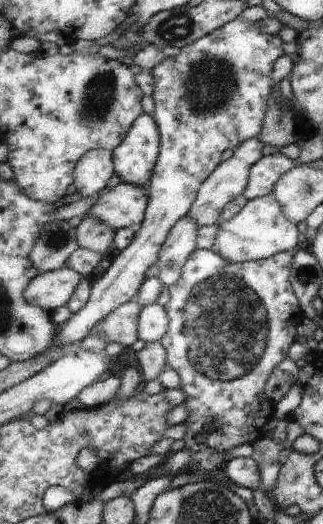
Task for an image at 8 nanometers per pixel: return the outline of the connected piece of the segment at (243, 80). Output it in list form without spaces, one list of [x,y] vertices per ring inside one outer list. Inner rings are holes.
[[[237,17],[218,31],[181,49],[175,56],[168,56],[152,69],[156,81],[153,116],[161,133],[161,156],[149,183],[145,219],[142,225],[136,228],[134,241],[124,251],[114,254],[107,271],[93,282],[93,290],[84,309],[73,315],[68,323],[59,327],[58,337],[54,339],[49,349],[65,347],[70,343],[79,345],[90,335],[94,325],[106,319],[120,305],[136,299],[142,284],[146,281],[146,271],[152,265],[157,265],[174,225],[193,208],[201,185],[223,162],[224,151],[234,150],[245,141],[257,138],[261,134],[268,113],[268,101],[272,97],[273,67],[283,55],[284,41],[277,34],[264,33],[264,27],[259,20],[248,21]]]

